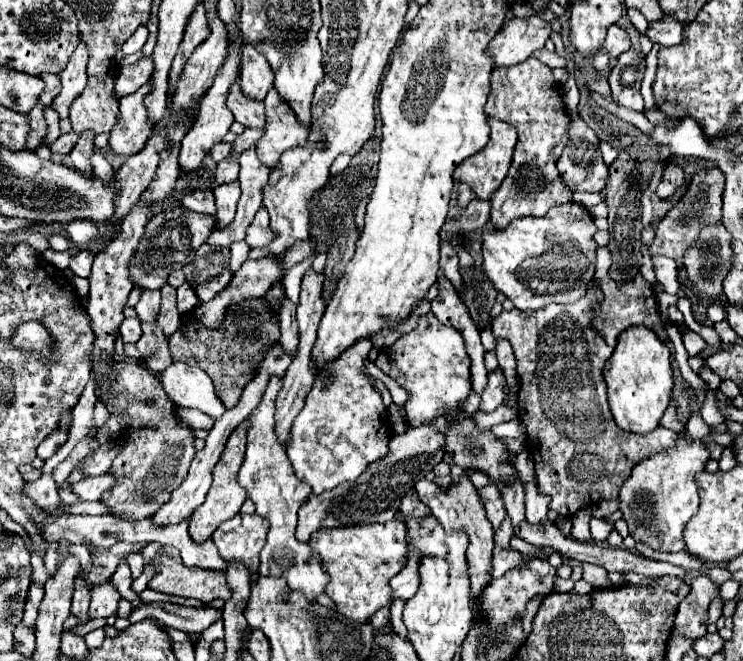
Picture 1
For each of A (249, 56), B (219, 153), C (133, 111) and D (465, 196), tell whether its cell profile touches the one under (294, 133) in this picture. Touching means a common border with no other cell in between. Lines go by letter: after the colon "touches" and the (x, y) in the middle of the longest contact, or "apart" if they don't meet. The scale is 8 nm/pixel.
A: touches (268, 92)
B: apart
C: apart
D: apart

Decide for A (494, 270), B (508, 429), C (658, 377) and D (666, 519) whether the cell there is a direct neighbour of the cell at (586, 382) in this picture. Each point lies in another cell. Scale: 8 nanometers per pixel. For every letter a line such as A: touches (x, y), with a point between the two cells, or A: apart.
A: touches (556, 303)
B: touches (524, 427)
C: touches (610, 408)
D: touches (645, 459)

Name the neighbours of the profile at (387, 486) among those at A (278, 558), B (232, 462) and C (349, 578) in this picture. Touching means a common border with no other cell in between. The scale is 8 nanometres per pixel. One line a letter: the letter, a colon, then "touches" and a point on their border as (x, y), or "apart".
A: touches (297, 520)
B: apart
C: touches (351, 525)

